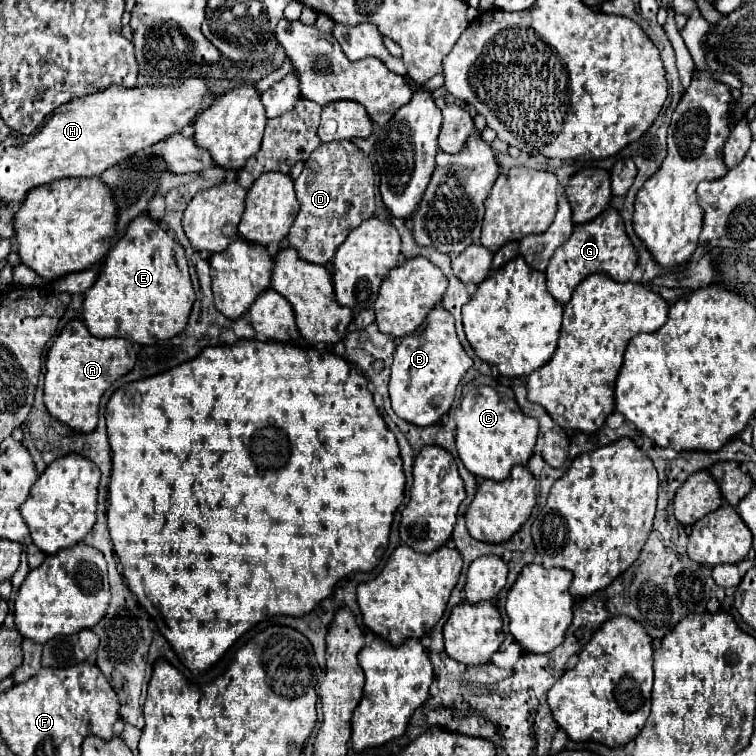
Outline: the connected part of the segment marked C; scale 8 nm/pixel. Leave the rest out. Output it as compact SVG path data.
M471 384L457 406L455 420L457 420L457 452L463 460L465 468L479 476L491 480L505 480L515 464L527 464L533 456L539 424L535 418L525 416L513 398L511 388L495 390L493 386Z

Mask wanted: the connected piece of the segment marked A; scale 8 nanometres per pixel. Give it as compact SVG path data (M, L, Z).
M81 320L69 322L55 338L45 358L43 400L51 416L67 424L75 432L93 432L97 426L97 410L103 392L135 364L133 342L125 338L97 338L89 334Z

